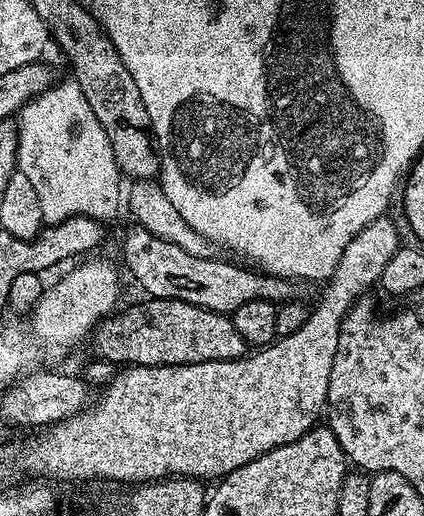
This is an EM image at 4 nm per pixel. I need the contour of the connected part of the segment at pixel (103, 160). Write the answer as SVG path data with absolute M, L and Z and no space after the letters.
M73 79L60 80L54 87L45 90L27 102L17 114L19 130L18 172L33 182L37 199L41 203L41 215L47 225L57 225L70 217L91 217L94 221L106 222L115 213L115 200L120 200L119 181L121 174L115 166L115 156L109 147L105 127L97 123L93 107L85 100L81 87Z

